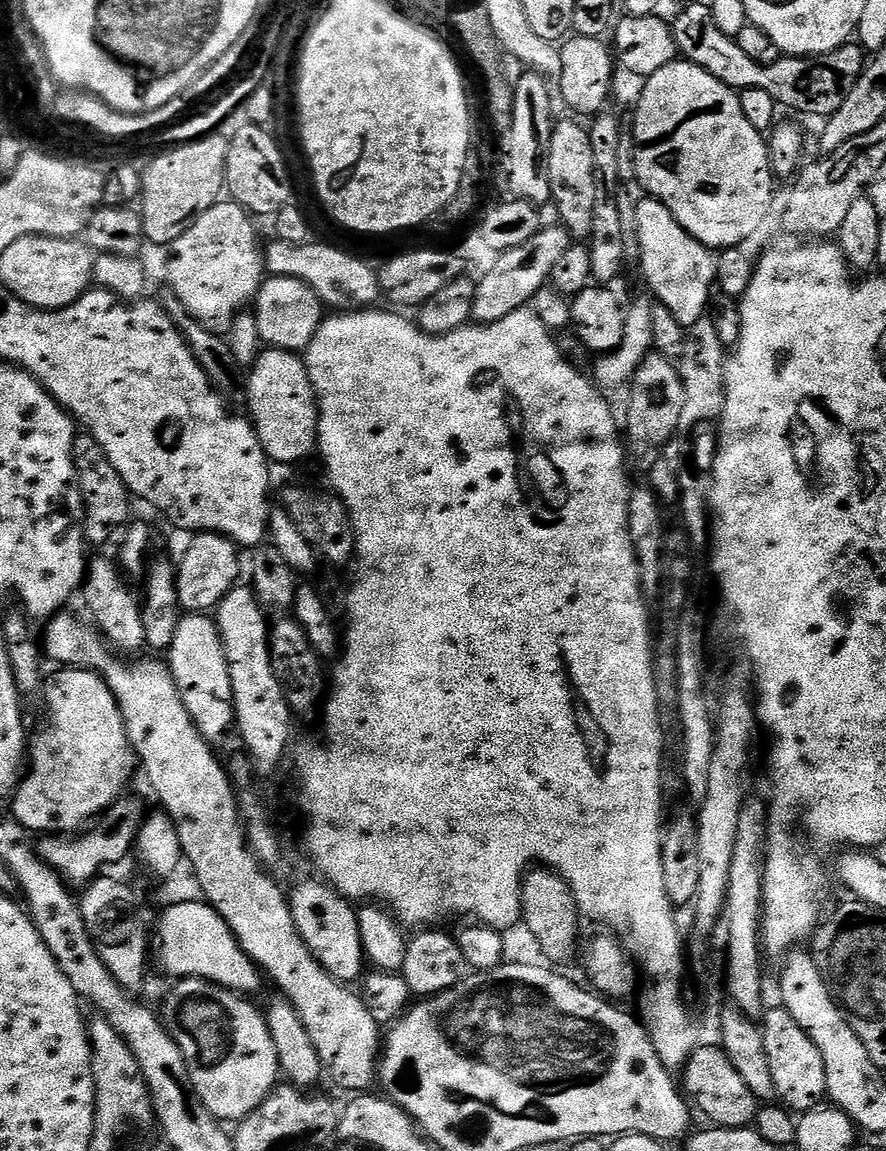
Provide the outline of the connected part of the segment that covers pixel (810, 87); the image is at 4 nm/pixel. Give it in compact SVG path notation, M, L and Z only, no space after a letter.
M707 3L688 4L680 13L677 14L676 20L671 21L672 33L677 51L689 63L698 65L699 68L714 75L720 82L731 88L735 92L742 89L766 90L770 98L774 98L781 109L793 108L796 112L801 112L804 116L822 116L829 118L835 112L842 108L843 103L850 97L850 92L858 84L859 76L864 72L866 67L866 53L859 43L849 42L844 44L838 50L818 54L817 56L785 56L781 55L780 60L772 65L762 65L749 58L741 49L739 49L735 37L722 34L718 26L714 26L714 14Z

